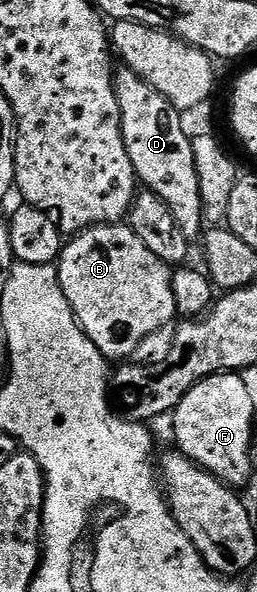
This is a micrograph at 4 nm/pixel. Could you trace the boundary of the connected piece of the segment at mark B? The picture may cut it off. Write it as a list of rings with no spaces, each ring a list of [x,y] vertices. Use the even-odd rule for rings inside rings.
[[[131,224],[93,225],[92,228],[75,234],[69,241],[72,242],[63,246],[58,262],[60,286],[74,311],[76,322],[84,328],[84,333],[94,343],[94,347],[98,347],[104,358],[131,358],[128,356],[147,337],[154,336],[159,329],[164,329],[172,320],[177,320],[172,290],[173,270],[142,243]]]

